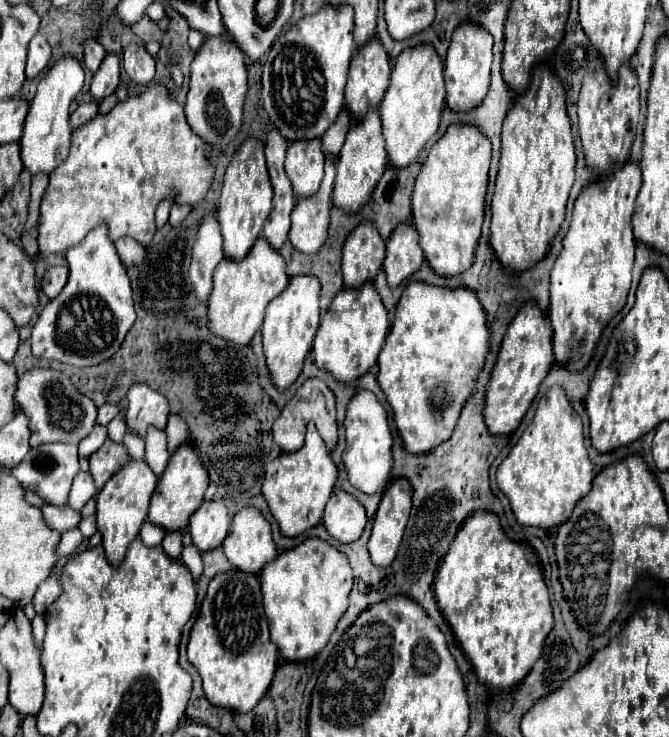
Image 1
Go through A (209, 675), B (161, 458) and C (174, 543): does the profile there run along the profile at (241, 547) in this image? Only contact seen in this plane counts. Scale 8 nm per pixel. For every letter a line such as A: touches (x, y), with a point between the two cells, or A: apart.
A: touches (244, 571)
B: apart
C: apart

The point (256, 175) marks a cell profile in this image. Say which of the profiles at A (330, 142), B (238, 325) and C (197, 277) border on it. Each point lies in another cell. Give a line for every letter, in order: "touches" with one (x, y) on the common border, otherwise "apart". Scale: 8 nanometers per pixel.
A: apart
B: touches (245, 254)
C: touches (220, 231)

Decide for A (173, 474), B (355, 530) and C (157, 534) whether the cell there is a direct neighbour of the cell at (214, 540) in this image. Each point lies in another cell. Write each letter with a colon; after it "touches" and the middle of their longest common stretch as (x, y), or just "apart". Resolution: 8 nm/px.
A: touches (192, 513)
B: apart
C: apart

